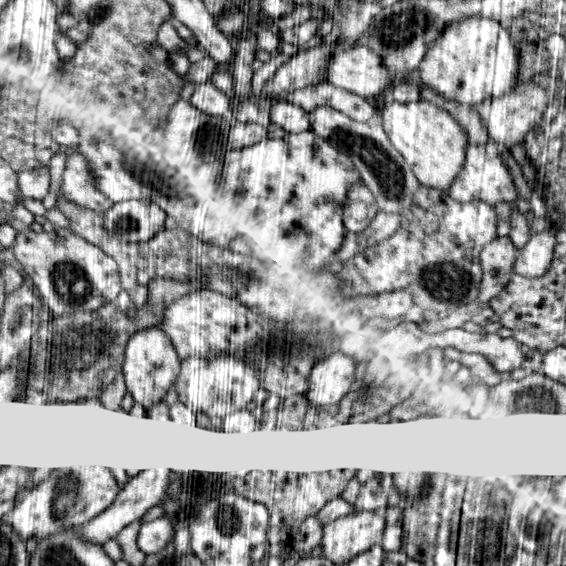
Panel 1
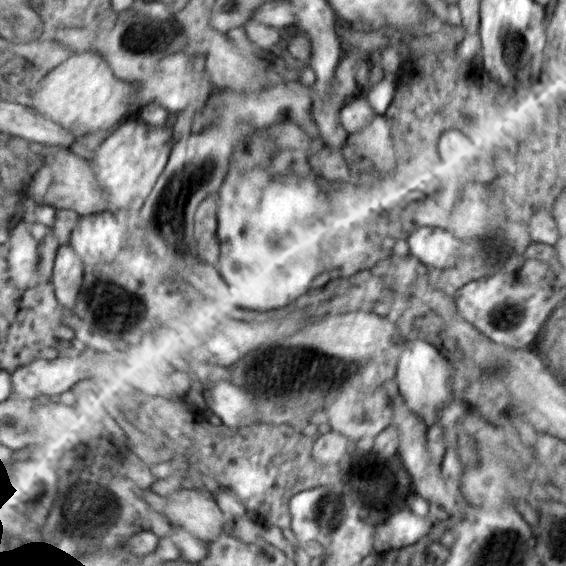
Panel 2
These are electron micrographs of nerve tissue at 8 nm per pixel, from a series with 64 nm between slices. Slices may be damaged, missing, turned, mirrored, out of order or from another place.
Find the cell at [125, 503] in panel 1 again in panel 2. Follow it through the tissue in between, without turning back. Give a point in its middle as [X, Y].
[411, 434]

